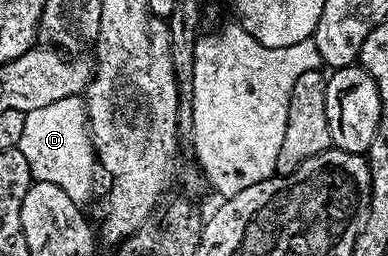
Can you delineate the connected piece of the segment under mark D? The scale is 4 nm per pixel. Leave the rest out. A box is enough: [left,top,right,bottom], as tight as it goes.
[17,96,98,205]

